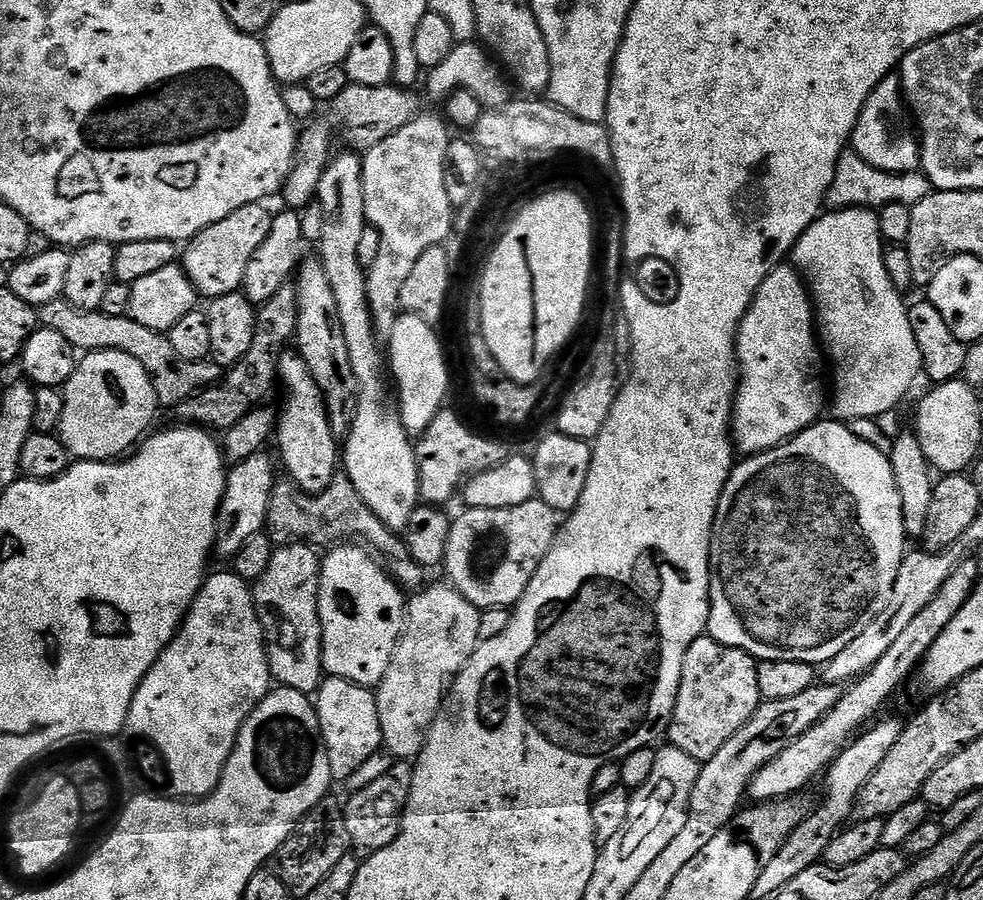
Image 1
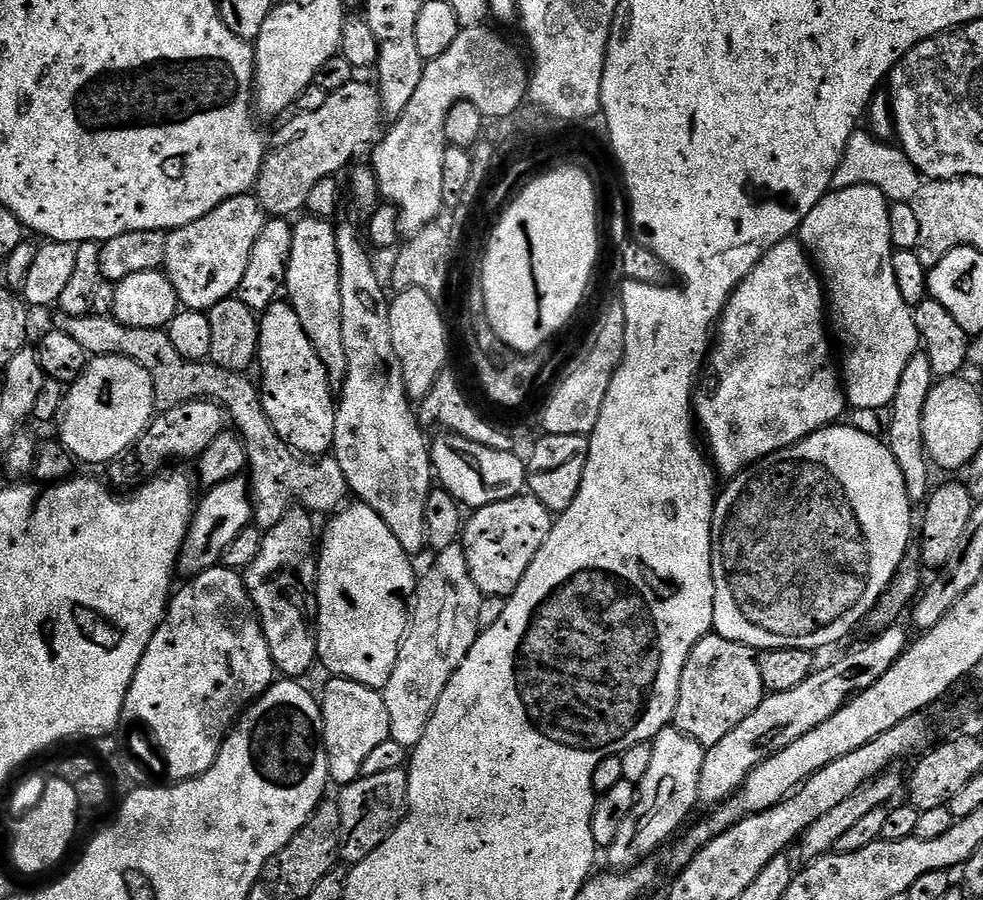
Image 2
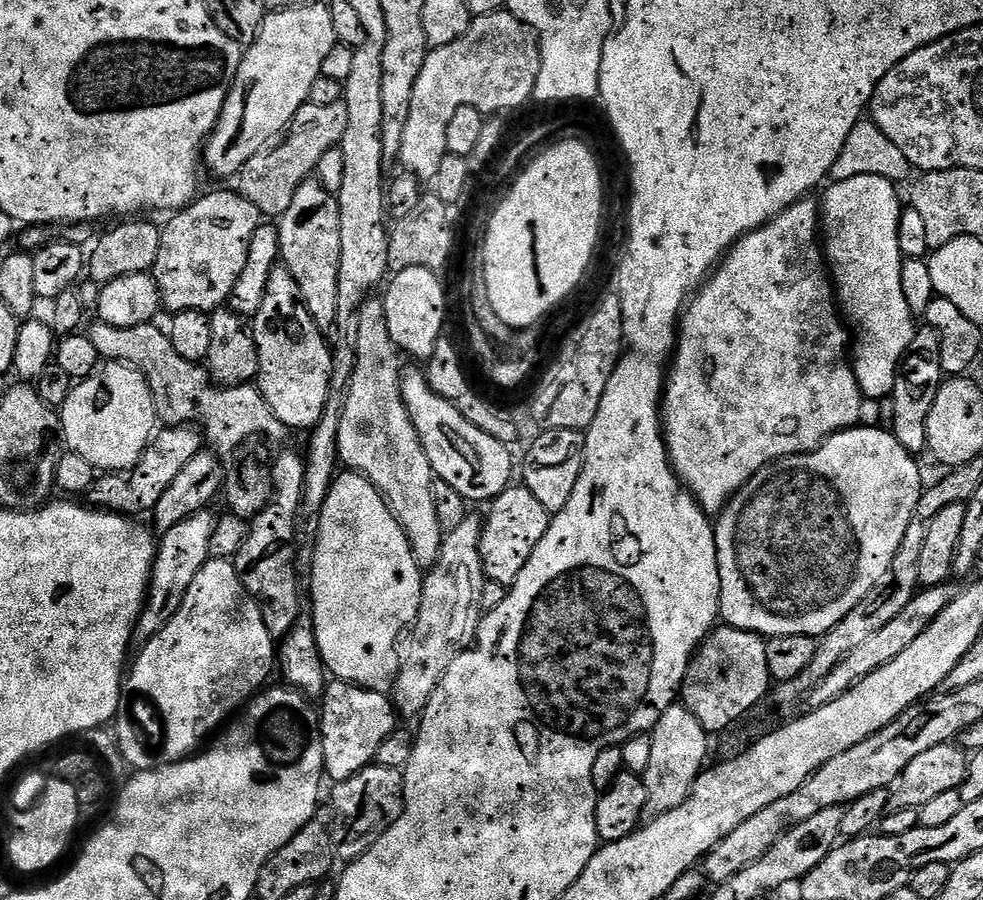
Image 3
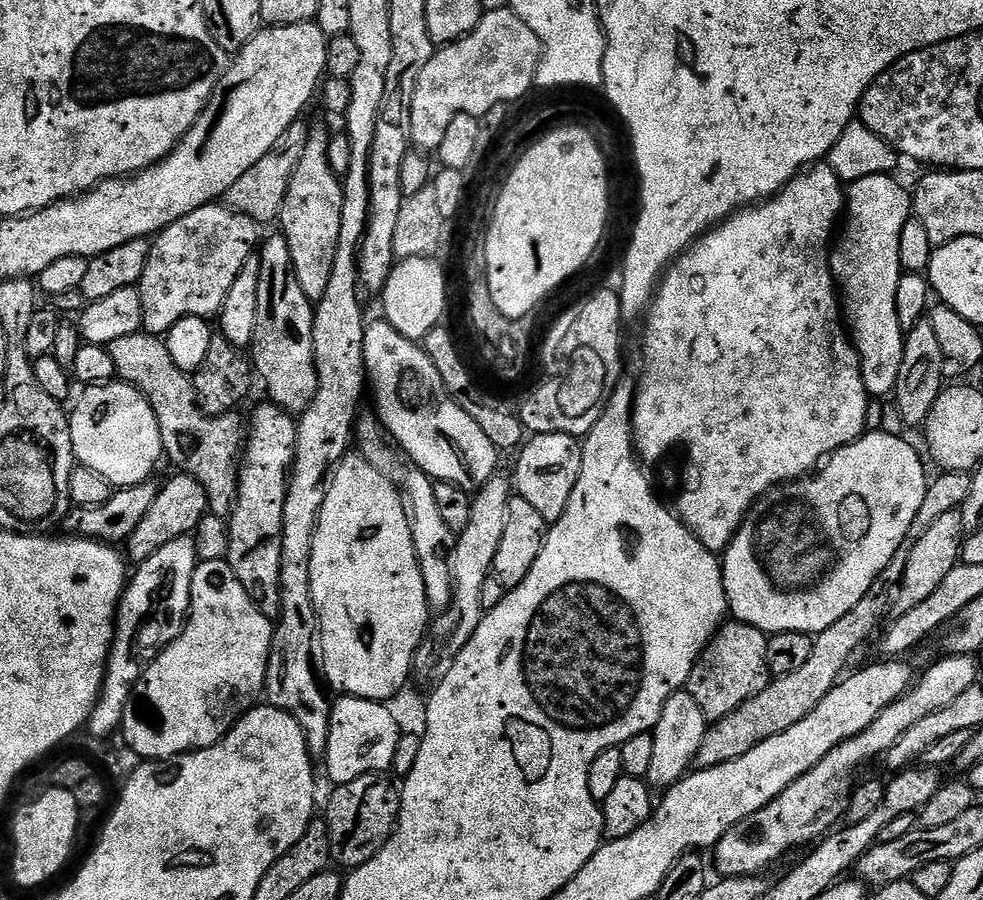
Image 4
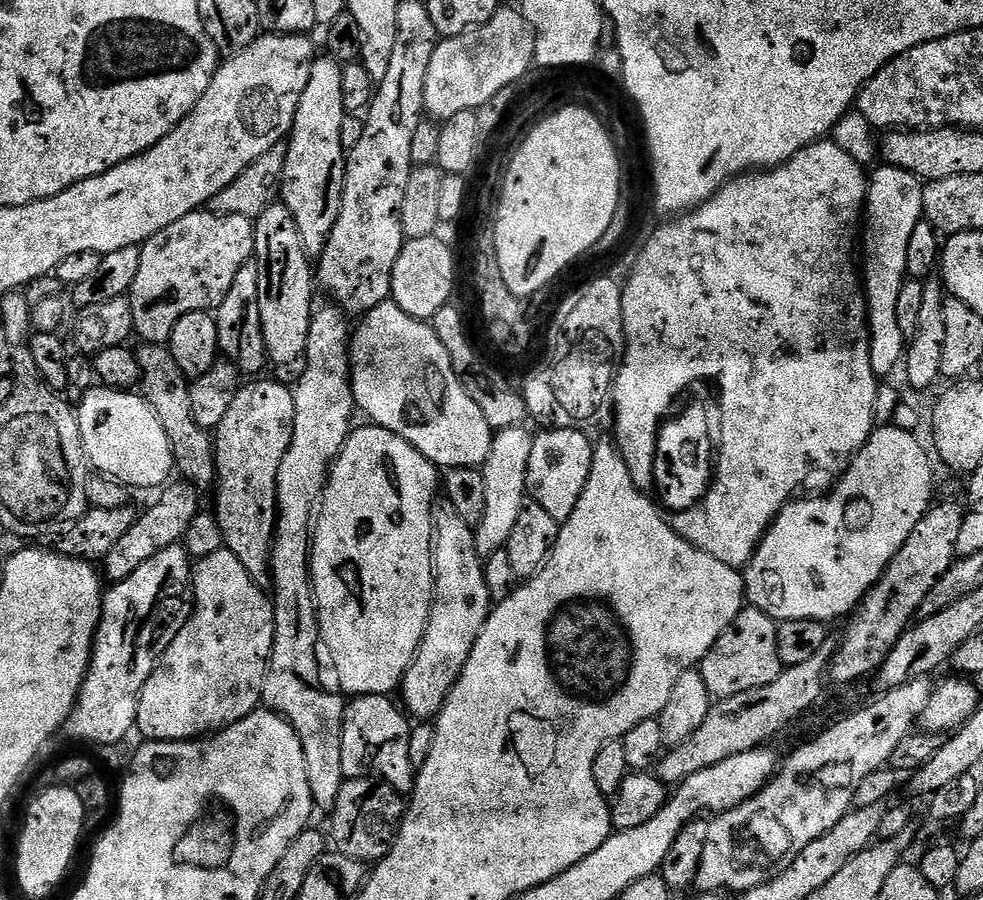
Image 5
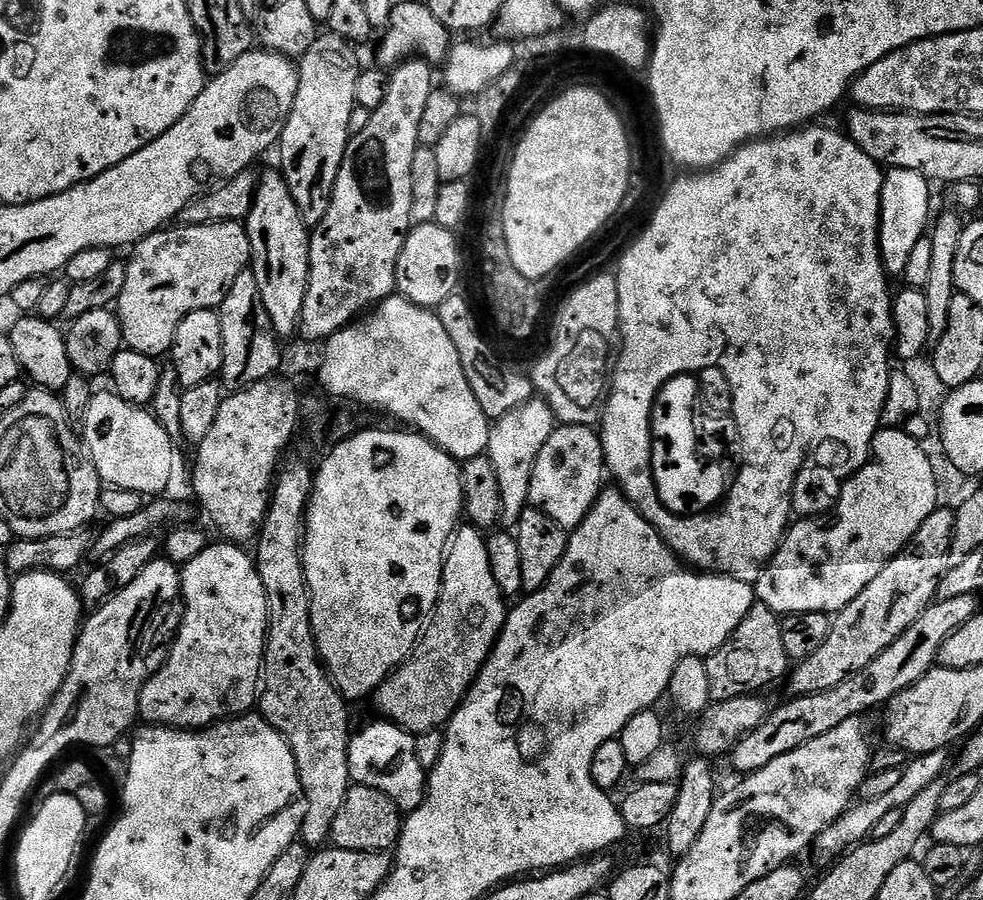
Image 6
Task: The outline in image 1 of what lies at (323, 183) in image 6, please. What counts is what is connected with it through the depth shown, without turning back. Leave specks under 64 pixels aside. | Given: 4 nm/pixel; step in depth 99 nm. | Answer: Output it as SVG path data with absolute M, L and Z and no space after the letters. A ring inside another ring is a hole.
M305 259L301 263L295 285L298 294L298 326L294 337L294 348L298 355L304 359L306 366L310 366L314 380L324 391L324 405L330 418L330 430L337 438L343 438L347 436L350 426L354 422L358 389L354 366L350 364L350 350L346 348L346 334L342 330L342 318L338 318L338 301L334 298L334 290L330 290L330 278L326 278L326 270L320 264L319 259Z

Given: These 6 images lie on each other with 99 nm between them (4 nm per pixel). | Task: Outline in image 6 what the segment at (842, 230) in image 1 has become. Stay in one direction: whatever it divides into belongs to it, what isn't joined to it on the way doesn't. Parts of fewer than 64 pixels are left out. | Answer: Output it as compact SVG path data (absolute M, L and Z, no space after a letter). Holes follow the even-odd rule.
M914 170L885 171L880 198L880 257L884 259L884 271L889 274L904 273L914 246L925 239L930 224L928 211L932 208L932 192L928 188L931 188L929 180L922 174L914 174Z

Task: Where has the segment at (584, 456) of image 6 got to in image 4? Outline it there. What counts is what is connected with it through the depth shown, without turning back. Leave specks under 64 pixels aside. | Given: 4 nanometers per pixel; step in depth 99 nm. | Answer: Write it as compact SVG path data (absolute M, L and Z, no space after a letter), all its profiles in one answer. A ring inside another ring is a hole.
M555 432L554 434L535 433L519 449L514 475L515 495L522 496L542 514L545 525L556 523L562 514L566 514L566 505L570 503L570 494L574 494L574 485L578 474L582 474L582 444L577 437Z

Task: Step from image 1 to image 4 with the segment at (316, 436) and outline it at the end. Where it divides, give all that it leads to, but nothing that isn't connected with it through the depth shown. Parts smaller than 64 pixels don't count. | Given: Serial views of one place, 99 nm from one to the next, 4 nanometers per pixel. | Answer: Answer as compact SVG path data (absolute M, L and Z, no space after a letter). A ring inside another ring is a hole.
M275 234L258 248L260 269L258 270L258 318L254 322L254 338L250 359L257 377L264 379L267 399L286 412L299 414L306 410L318 390L318 374L314 358L314 311L313 301L302 294L298 286L298 274L294 274L294 258L290 258L290 246L283 234Z

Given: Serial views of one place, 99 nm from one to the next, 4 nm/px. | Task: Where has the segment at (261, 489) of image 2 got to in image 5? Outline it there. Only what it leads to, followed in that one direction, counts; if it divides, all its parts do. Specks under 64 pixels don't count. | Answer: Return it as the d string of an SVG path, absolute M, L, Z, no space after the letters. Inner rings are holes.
M144 344L136 352L136 361L140 367L140 383L142 395L154 410L158 422L162 422L162 430L166 430L166 438L170 442L172 462L177 473L181 472L183 479L197 490L211 489L216 483L216 449L209 429L202 428L194 422L194 414L190 414L190 380L183 370L174 362L171 351L159 344Z

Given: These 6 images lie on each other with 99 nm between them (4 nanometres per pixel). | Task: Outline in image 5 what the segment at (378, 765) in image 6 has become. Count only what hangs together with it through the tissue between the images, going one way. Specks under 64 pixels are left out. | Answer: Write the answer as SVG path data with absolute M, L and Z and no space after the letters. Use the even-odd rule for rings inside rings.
M358 696L347 701L342 730L342 770L347 779L375 778L386 781L395 792L411 793L414 769L410 762L410 734L413 725L398 704L397 708L388 696Z

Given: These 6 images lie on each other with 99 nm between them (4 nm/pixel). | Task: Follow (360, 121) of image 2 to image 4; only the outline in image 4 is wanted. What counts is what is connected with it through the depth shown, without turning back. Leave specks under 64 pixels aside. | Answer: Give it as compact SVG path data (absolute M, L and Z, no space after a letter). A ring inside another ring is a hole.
M299 119L293 122L289 128L278 138L278 142L230 190L226 193L227 207L235 209L236 212L242 212L255 220L257 225L264 226L277 219L284 205L286 190L290 186L290 178L298 166L298 158L302 158L302 150L308 141L309 125L304 125L305 121Z

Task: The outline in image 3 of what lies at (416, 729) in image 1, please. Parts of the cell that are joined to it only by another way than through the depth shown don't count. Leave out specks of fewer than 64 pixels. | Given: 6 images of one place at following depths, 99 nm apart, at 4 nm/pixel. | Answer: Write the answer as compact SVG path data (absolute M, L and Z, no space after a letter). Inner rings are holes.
M470 514L464 519L462 526L458 526L453 532L445 535L438 562L433 568L427 569L416 623L412 625L400 648L400 669L394 685L394 707L401 717L419 718L423 716L424 708L428 704L429 698L434 694L442 674L446 674L450 662L454 662L454 658L458 658L458 654L462 654L476 643L476 632L480 629L482 619L480 607L482 586L486 579L480 557L480 535L483 529L481 517Z

